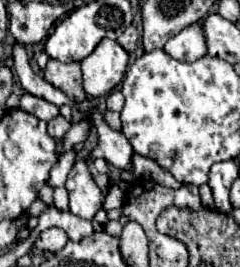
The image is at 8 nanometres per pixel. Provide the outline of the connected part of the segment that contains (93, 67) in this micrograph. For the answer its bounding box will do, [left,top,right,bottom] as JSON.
[81,39,129,97]

